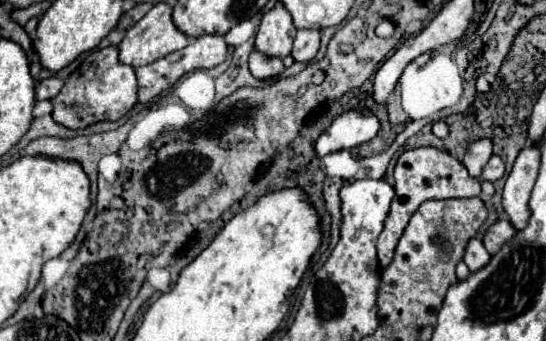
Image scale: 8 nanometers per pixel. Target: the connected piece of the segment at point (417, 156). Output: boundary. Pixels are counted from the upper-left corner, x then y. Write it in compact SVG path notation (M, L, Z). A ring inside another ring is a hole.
M418 147L418 149L410 149L404 151L396 163L394 169L394 189L396 189L396 197L392 199L392 207L388 213L388 219L384 223L384 231L378 237L376 243L376 251L378 251L378 259L382 269L388 267L394 259L394 251L396 245L404 233L404 227L408 225L410 217L414 215L414 211L428 199L466 199L466 197L478 197L482 193L480 189L480 181L470 177L470 173L466 171L466 167L452 157L446 151L440 151L436 147Z

